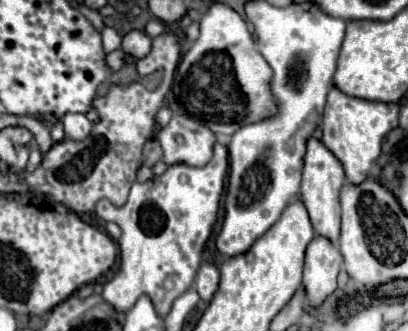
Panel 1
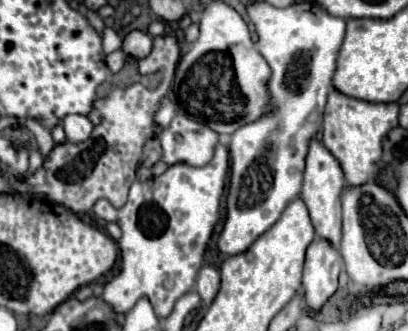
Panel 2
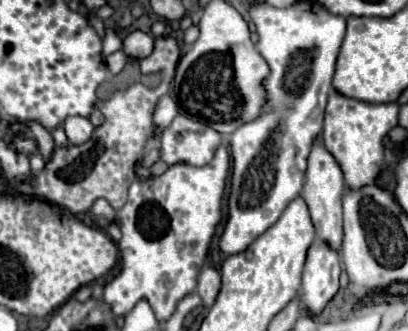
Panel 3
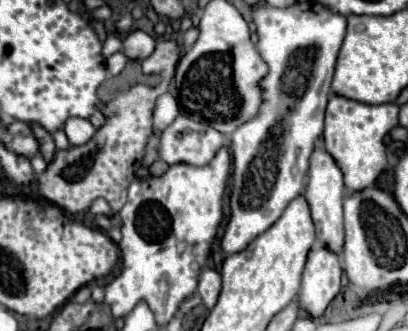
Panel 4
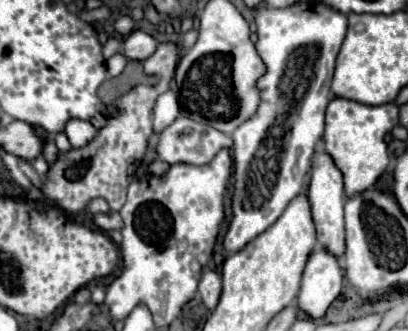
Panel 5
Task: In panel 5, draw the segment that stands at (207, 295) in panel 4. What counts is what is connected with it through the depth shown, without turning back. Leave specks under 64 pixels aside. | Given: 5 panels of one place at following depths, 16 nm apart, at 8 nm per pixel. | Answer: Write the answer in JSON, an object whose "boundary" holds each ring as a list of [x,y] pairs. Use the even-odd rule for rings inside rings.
{"boundary":[[[206,268],[200,276],[200,284],[198,284],[198,294],[202,298],[202,302],[206,304],[208,310],[212,310],[216,304],[218,304],[218,298],[220,298],[220,292],[222,292],[222,280],[220,280],[220,274]]]}

